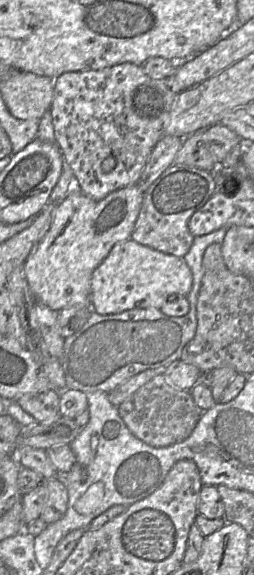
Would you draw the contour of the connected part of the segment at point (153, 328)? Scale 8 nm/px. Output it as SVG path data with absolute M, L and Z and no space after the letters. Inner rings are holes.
M221 228L194 237L190 250L183 257L193 277L192 288L186 296L190 305L186 315L170 317L156 308L131 309L112 315L100 315L92 311L84 326L64 340L63 353L59 361L64 372L66 389L84 393L95 391L110 393L120 384L145 370L164 369L178 360L185 345L196 334L196 303L204 275L202 263L204 252L213 243L222 244L227 229Z

